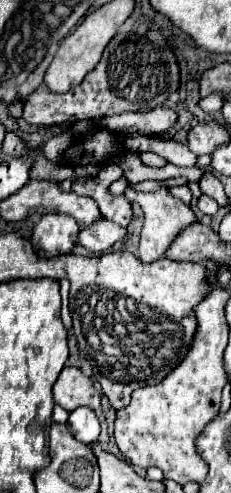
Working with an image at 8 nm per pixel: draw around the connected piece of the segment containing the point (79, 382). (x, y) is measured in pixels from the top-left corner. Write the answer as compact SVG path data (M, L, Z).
M73 366L61 370L53 384L53 398L67 412L73 412L79 406L89 406L93 410L101 408L101 394L95 390L91 378Z

